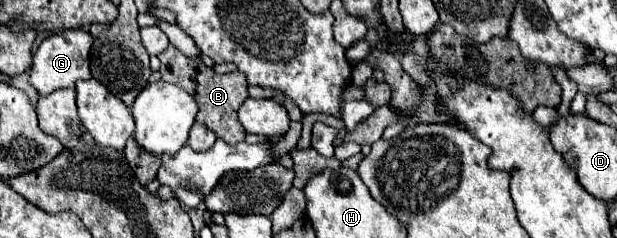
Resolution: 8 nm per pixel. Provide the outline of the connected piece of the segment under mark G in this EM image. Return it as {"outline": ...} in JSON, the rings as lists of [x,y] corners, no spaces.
{"outline":[[[68,29],[68,31],[46,37],[40,43],[38,51],[34,53],[34,63],[30,69],[30,85],[38,91],[40,97],[46,97],[52,91],[68,89],[68,87],[74,87],[76,81],[88,79],[90,77],[90,63],[88,63],[90,47],[92,47],[92,37],[88,37],[88,31],[82,31],[82,29]]]}

